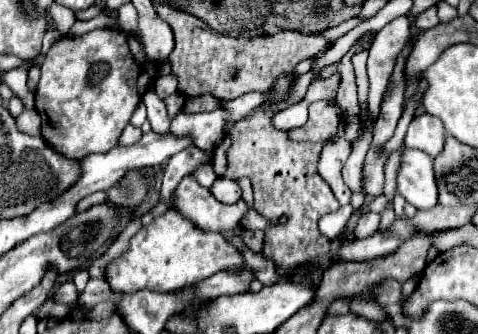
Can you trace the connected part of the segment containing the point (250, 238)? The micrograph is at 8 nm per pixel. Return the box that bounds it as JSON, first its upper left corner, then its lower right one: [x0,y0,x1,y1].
[244,232,264,252]

